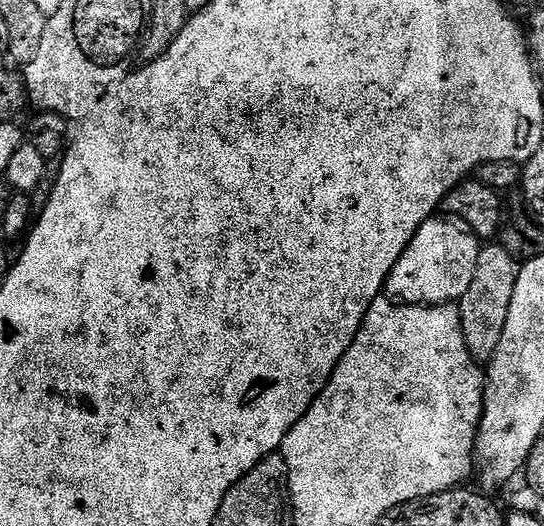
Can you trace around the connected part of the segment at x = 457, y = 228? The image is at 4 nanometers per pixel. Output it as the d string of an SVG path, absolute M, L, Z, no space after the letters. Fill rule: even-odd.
M450 217L429 219L412 237L400 261L386 278L385 294L395 303L411 307L439 307L442 303L457 304L468 293L472 277L476 277L476 261L480 240L463 224Z

